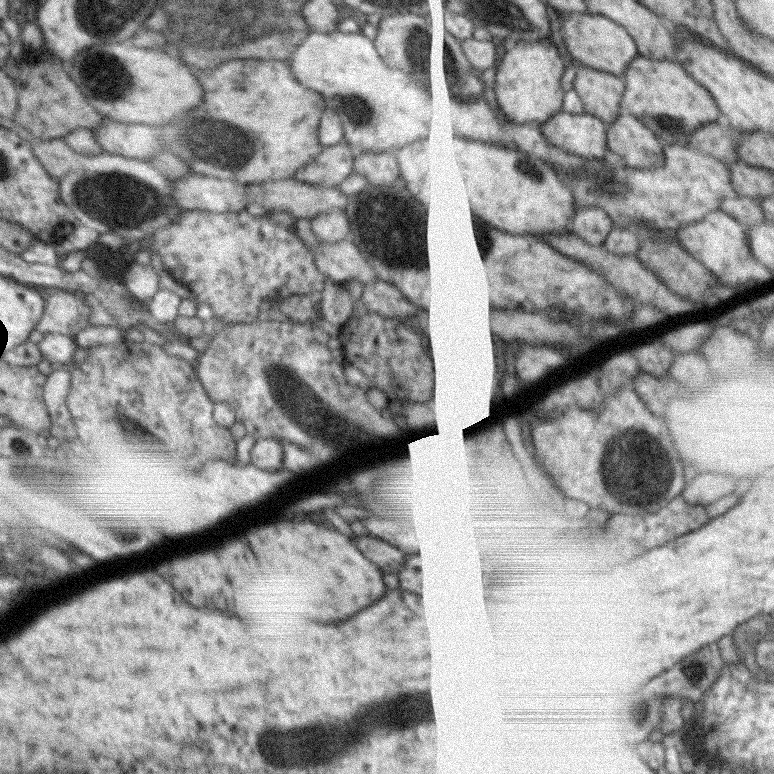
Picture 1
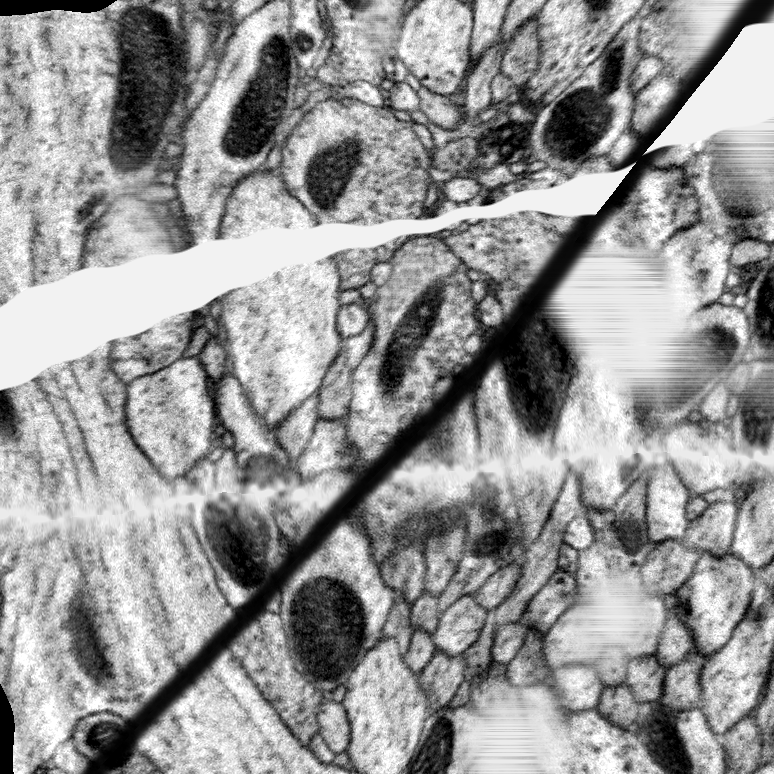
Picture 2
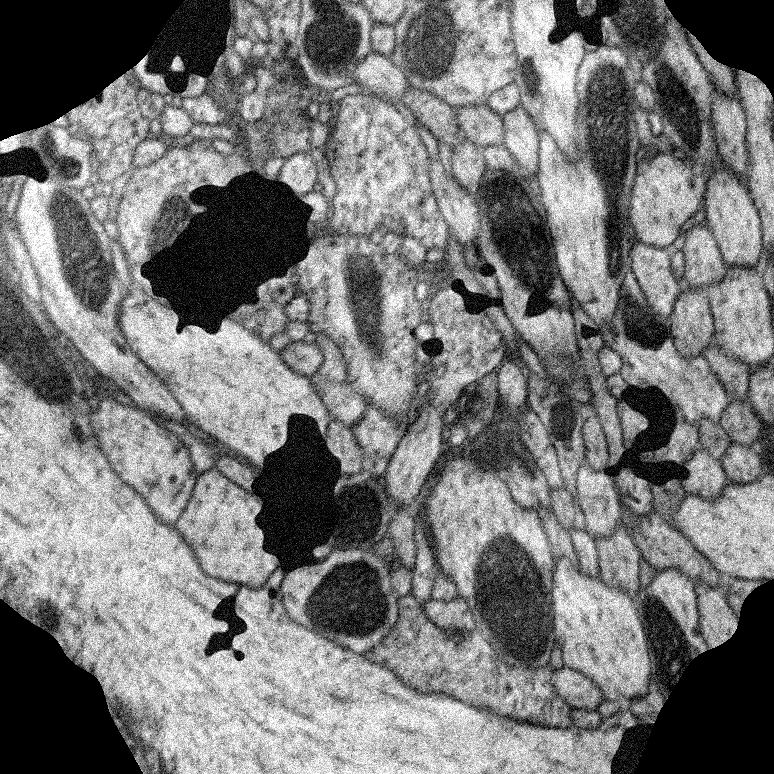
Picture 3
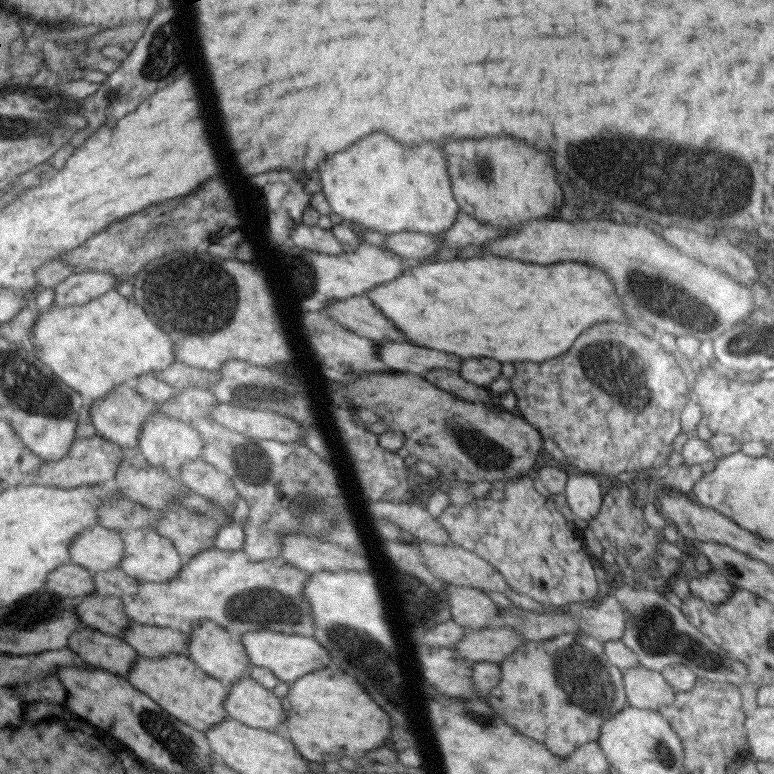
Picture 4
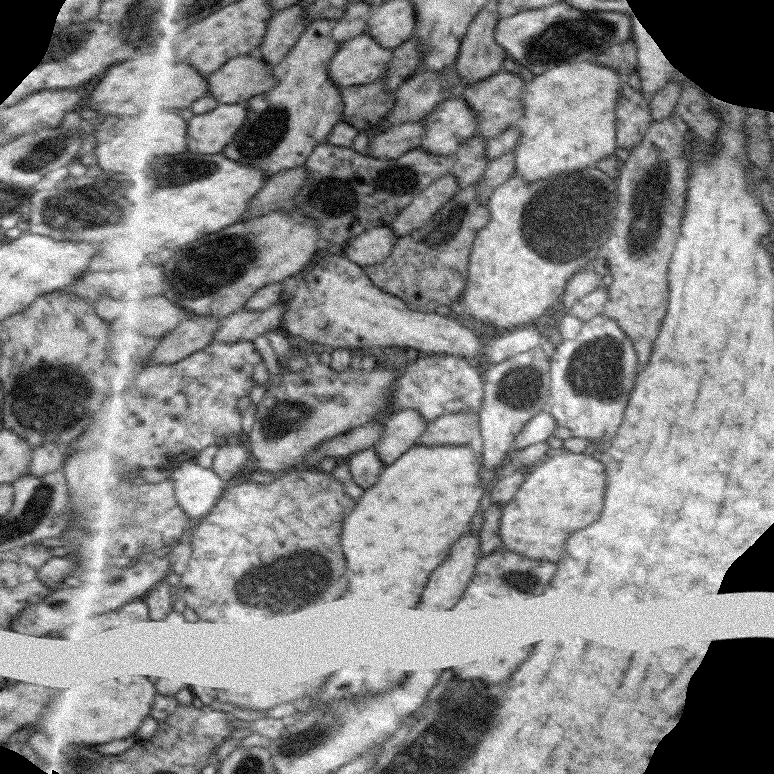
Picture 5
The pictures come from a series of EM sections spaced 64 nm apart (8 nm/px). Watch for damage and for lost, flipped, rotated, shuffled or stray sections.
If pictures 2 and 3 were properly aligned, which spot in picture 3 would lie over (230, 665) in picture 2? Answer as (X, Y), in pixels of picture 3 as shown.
(463, 708)

